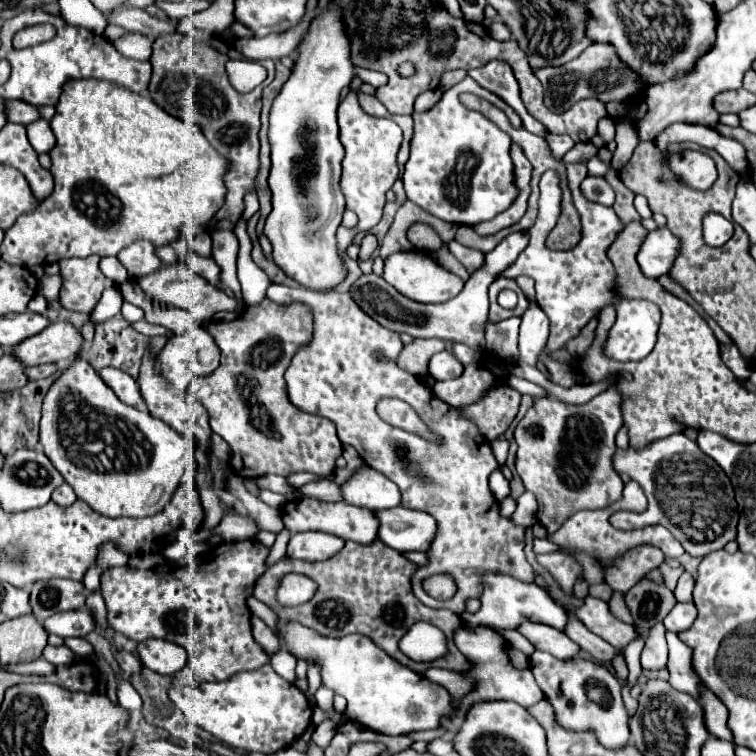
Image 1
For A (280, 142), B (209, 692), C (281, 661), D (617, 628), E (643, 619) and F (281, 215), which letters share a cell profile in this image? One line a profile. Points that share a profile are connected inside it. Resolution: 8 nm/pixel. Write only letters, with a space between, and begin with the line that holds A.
A F
B
C
D
E

